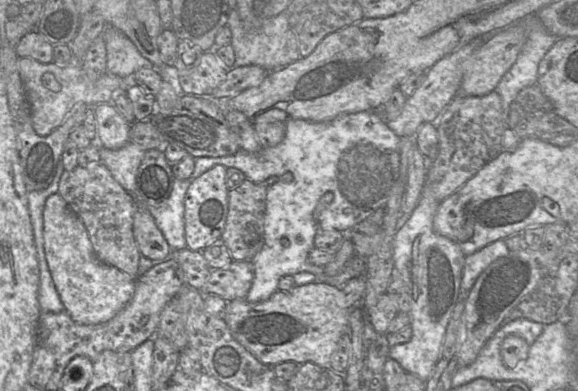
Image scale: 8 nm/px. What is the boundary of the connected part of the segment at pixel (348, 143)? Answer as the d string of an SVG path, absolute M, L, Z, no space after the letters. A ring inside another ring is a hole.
M363 111L363 112L356 112L356 113L349 113L341 115L329 122L311 122L305 120L289 120L285 123L285 136L284 139L276 146L273 147L264 147L257 153L250 153L244 150L239 150L233 155L230 156L223 156L223 157L200 157L194 158L195 159L195 166L194 171L188 179L180 180L175 179L172 187L172 191L168 199L157 207L148 205L144 201L140 201L140 195L137 188L137 173L139 166L144 158L145 150L143 150L139 145L136 145L131 140L129 140L123 147L115 150L110 150L106 148L100 148L100 162L102 162L107 169L110 171L113 178L125 189L129 194L134 197L134 200L139 204L139 206L145 206L148 211L153 216L157 227L162 232L163 236L165 237L166 241L168 242L171 250L182 250L187 248L186 239L185 239L185 229L184 229L184 199L187 192L188 187L190 186L191 182L198 178L200 175L211 169L216 165L222 165L226 168L237 168L241 170L246 179L250 180L251 182L255 183L256 185L260 185L265 188L265 202L266 202L266 211L265 211L265 220L264 220L264 231L263 231L263 246L261 250L255 255L252 259L252 263L254 266L254 278L252 282L252 286L245 297L245 300L251 303L258 303L269 299L275 292L278 291L278 284L280 278L285 275L294 275L300 272L309 272L314 274L317 277L317 282L326 283L332 285L337 288L342 288L349 280L365 275L367 265L366 265L366 258L360 255L354 255L344 266L342 271L335 275L335 276L328 276L324 272L324 268L322 266L313 265L309 259L308 255L310 251L314 248L314 237L319 229L323 230L338 230L344 233L350 231L355 225L360 223L361 221L367 219L371 216L377 209L384 207L391 196L396 192L396 189L400 186L400 183L404 183L404 189L406 185L406 178L407 178L407 170L405 173L402 174L401 172L401 138L397 136L386 124L385 119L380 114L380 111ZM282 239L287 239L289 242L288 246L284 246L282 243Z

